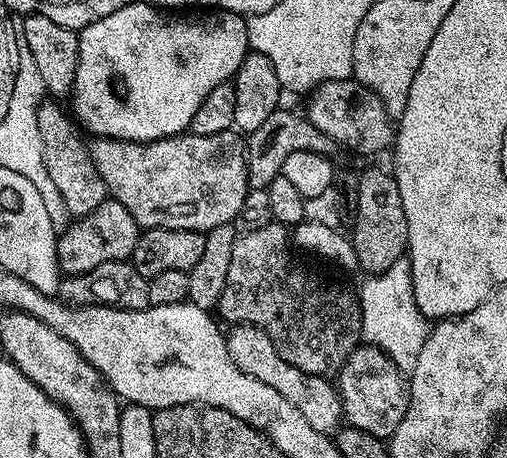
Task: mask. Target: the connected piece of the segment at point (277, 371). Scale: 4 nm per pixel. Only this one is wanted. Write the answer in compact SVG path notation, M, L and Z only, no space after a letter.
M235 325L230 330L226 332L229 357L233 357L241 373L249 373L249 377L257 377L257 381L265 381L265 385L277 389L277 393L281 393L281 397L285 397L285 401L289 401L289 405L293 405L293 409L297 409L297 413L301 413L301 417L305 417L305 421L309 421L313 429L331 433L344 422L339 392L330 378L310 375L289 365L289 361L285 361L281 353L277 353L271 338L261 329Z

